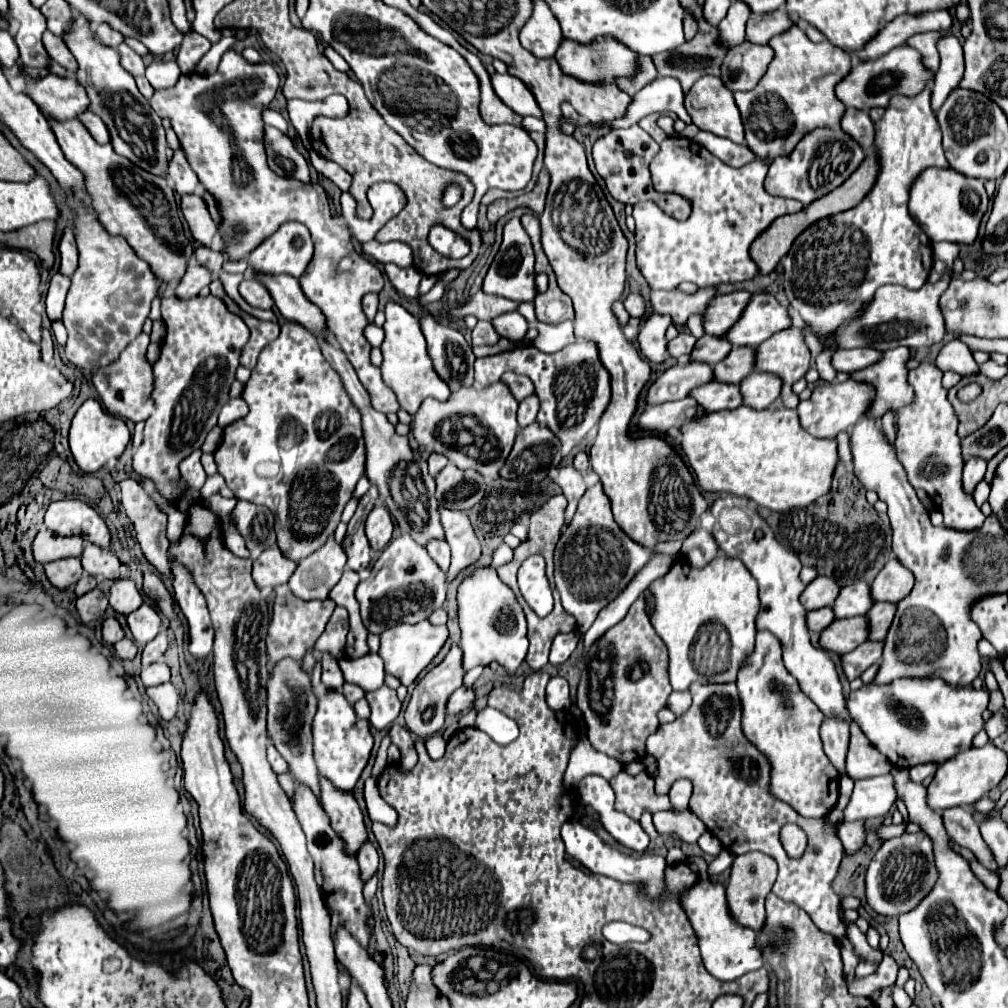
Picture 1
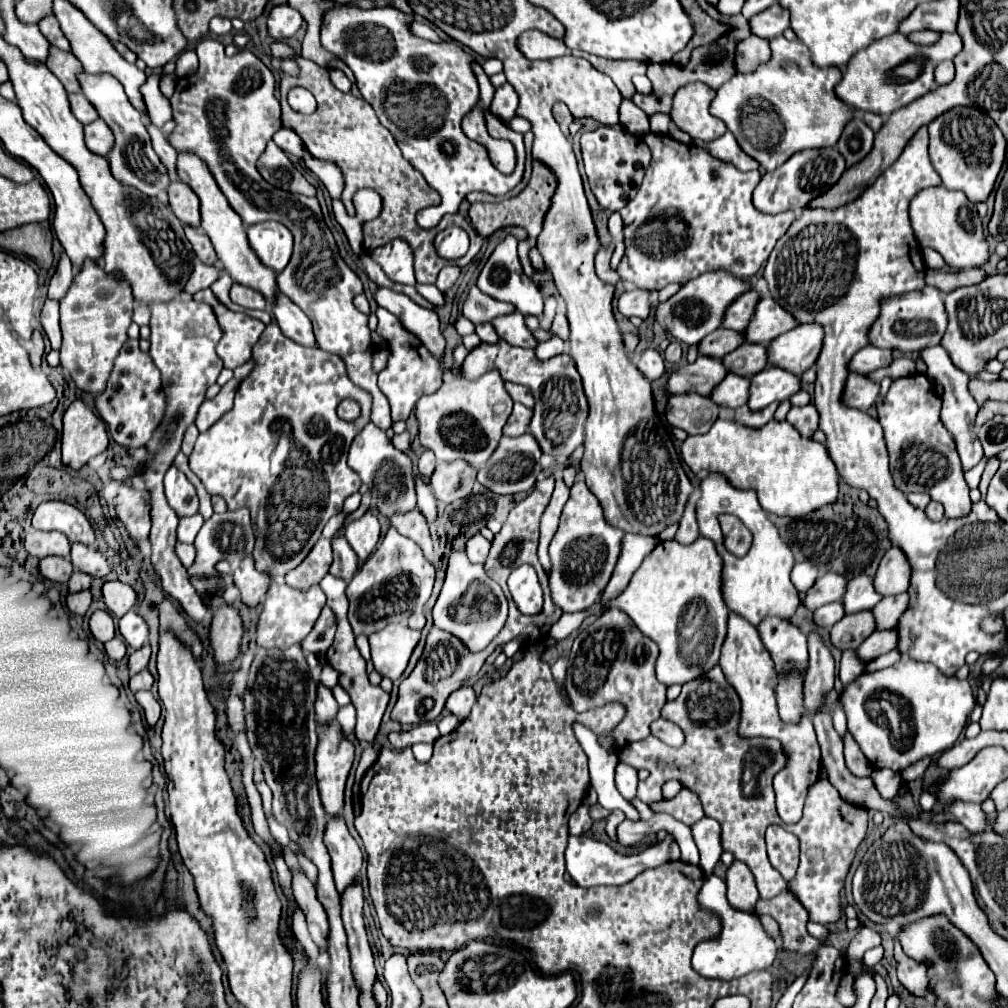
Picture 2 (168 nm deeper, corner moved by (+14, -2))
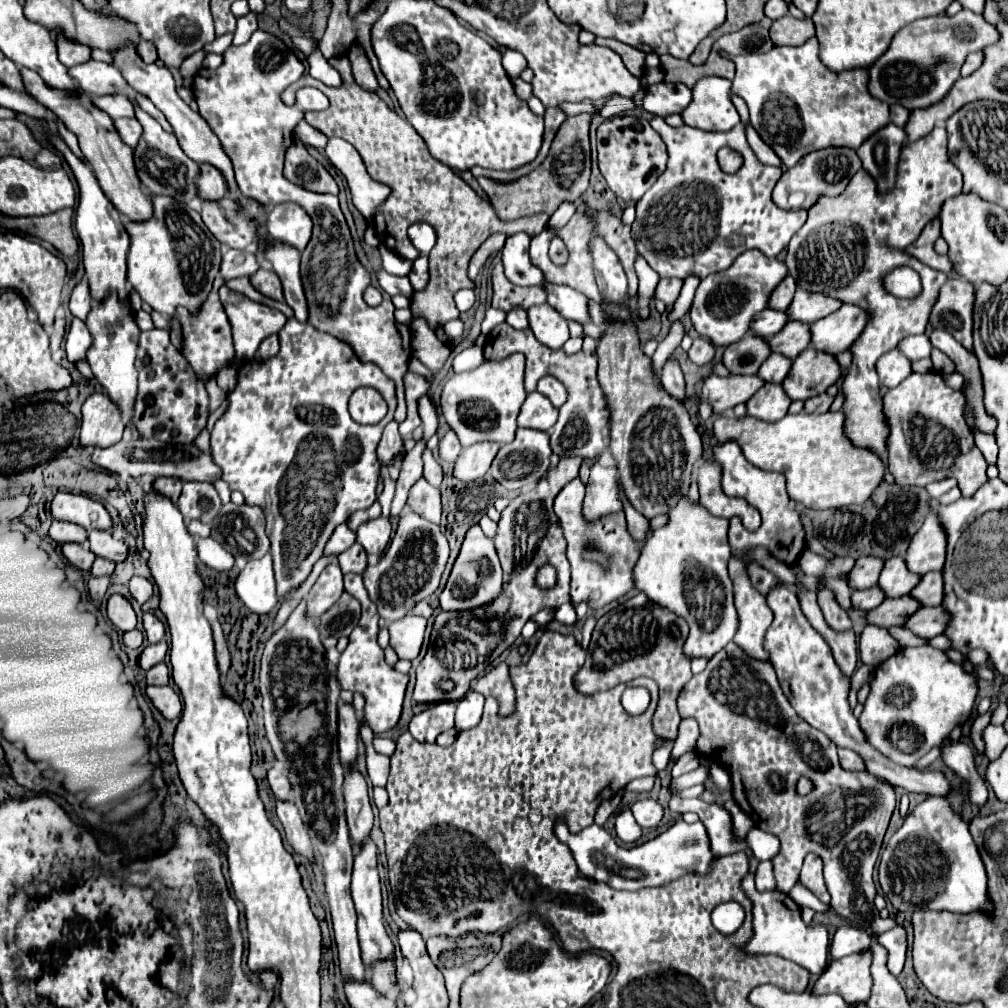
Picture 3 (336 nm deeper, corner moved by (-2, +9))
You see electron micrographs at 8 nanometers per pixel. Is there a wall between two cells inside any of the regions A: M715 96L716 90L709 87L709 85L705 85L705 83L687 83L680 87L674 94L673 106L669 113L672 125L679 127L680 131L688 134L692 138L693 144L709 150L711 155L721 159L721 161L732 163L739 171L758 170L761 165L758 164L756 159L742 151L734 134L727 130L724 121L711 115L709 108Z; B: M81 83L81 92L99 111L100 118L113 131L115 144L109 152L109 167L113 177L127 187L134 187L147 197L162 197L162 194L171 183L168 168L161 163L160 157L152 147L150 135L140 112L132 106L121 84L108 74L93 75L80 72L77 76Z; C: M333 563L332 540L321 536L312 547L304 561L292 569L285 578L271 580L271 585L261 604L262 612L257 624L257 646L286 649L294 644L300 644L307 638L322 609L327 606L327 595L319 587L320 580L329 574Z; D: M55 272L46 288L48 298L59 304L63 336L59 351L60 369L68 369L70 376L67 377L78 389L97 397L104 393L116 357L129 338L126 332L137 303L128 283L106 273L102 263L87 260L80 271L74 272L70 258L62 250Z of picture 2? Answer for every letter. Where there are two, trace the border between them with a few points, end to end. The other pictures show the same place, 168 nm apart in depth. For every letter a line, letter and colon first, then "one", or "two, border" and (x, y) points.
A: two, border (727, 130), (719, 137), (707, 142), (699, 139), (693, 140)
B: one
C: two, border (282, 580), (293, 588), (302, 590), (315, 583), (318, 584)
D: two, border (75, 272), (71, 284), (58, 303)

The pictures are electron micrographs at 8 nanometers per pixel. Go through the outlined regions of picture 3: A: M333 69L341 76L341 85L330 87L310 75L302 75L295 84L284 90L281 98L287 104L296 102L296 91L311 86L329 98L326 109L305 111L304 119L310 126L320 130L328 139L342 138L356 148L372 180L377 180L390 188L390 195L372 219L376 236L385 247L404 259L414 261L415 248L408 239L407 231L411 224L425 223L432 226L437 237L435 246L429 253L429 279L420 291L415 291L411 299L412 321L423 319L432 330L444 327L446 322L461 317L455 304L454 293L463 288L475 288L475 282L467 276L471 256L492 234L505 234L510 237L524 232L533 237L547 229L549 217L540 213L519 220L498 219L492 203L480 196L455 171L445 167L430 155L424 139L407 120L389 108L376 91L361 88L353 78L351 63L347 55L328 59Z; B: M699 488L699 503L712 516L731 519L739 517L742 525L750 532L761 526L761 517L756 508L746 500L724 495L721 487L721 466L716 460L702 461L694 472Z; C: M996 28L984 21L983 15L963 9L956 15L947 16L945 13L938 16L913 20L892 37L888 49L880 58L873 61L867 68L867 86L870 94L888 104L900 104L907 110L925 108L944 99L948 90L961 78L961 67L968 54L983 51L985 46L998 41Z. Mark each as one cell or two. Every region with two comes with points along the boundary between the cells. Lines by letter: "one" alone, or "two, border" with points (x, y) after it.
A: one
B: one
C: one

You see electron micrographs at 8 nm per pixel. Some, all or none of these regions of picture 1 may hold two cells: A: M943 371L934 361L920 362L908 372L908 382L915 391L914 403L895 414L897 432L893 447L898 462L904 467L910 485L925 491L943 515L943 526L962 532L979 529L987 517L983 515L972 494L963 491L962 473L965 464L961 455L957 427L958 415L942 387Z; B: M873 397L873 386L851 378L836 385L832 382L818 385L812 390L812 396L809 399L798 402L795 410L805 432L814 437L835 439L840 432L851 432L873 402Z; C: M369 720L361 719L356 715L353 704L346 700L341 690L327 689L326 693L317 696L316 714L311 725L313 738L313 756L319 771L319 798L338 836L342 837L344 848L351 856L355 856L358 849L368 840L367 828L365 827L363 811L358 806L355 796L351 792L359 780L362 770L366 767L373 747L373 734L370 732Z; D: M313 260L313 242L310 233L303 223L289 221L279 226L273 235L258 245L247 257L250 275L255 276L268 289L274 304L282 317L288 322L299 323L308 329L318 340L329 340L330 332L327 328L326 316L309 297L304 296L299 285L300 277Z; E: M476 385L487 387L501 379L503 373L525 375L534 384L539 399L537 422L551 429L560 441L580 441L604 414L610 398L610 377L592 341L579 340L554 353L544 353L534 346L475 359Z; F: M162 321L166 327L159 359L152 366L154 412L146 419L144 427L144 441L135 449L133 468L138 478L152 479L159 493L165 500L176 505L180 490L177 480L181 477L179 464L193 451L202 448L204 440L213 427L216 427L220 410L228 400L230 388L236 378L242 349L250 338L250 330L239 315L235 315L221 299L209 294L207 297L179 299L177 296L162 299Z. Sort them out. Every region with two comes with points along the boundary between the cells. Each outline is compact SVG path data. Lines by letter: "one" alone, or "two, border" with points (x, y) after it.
A: one
B: one
C: two, border (319, 774), (325, 776), (339, 788), (350, 792)
D: two, border (256, 277), (259, 274), (276, 275), (284, 273), (299, 279)
E: one
F: one

